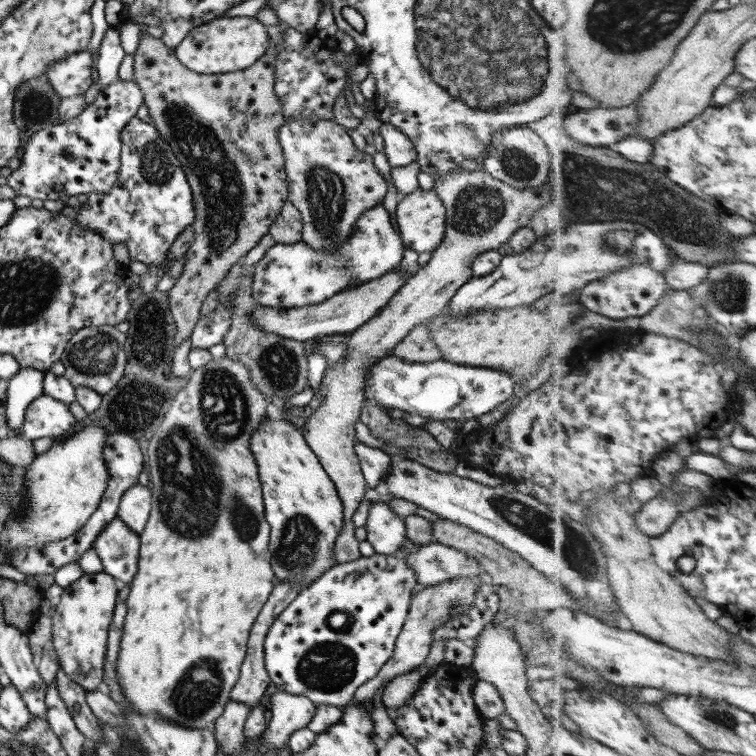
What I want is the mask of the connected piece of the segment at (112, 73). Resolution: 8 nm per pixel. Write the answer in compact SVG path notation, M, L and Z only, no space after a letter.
M108 25L105 32L103 32L103 38L98 47L97 58L95 58L94 80L83 94L85 106L93 101L95 95L105 85L117 79L118 66L123 56L125 56L120 44L120 40L124 34L125 30L117 31L113 25Z

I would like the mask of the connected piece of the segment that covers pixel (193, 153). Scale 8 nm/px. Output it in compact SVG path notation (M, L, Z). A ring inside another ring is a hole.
M279 20L276 26L267 26L267 35L269 35L269 46L265 50L265 54L261 58L257 58L251 66L243 68L243 70L237 70L234 72L223 73L223 74L197 74L191 72L188 68L185 68L175 57L175 51L161 39L159 39L159 34L152 30L147 30L143 33L143 37L138 38L138 45L134 51L133 55L133 80L141 93L143 93L143 104L147 107L148 114L151 118L151 125L158 130L157 133L165 139L165 144L169 145L169 148L173 151L173 155L179 164L181 165L181 170L185 173L185 179L189 183L189 188L192 194L192 205L194 209L194 220L191 222L193 228L193 242L189 246L187 252L183 256L185 262L183 262L183 269L179 279L175 282L175 285L168 291L167 304L169 305L169 313L171 313L171 318L176 326L176 333L173 335L173 347L179 347L185 340L189 338L195 322L197 322L200 317L199 309L201 303L207 295L210 294L214 286L217 285L228 272L229 267L233 266L235 261L242 259L249 250L252 250L258 241L264 236L265 233L269 231L269 226L275 221L277 214L281 211L285 200L288 200L288 190L287 190L287 179L284 171L281 145L277 141L277 130L282 126L284 120L282 115L282 109L277 96L273 92L274 76L275 76L275 53L277 53L277 43L283 39L283 33L285 33L285 27L287 27L281 20Z

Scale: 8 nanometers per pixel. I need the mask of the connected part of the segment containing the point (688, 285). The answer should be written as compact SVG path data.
M677 255L674 256L664 277L673 290L689 291L707 279L709 269L710 267L703 263L685 261Z

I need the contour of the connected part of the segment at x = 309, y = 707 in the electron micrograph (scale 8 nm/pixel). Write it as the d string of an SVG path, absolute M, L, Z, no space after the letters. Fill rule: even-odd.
M277 691L270 697L271 704L271 718L269 718L269 725L265 731L257 738L259 740L259 748L267 748L269 752L280 752L286 747L289 736L298 729L306 727L310 719L314 716L316 706L307 698L300 695L293 695L285 693L284 691Z

